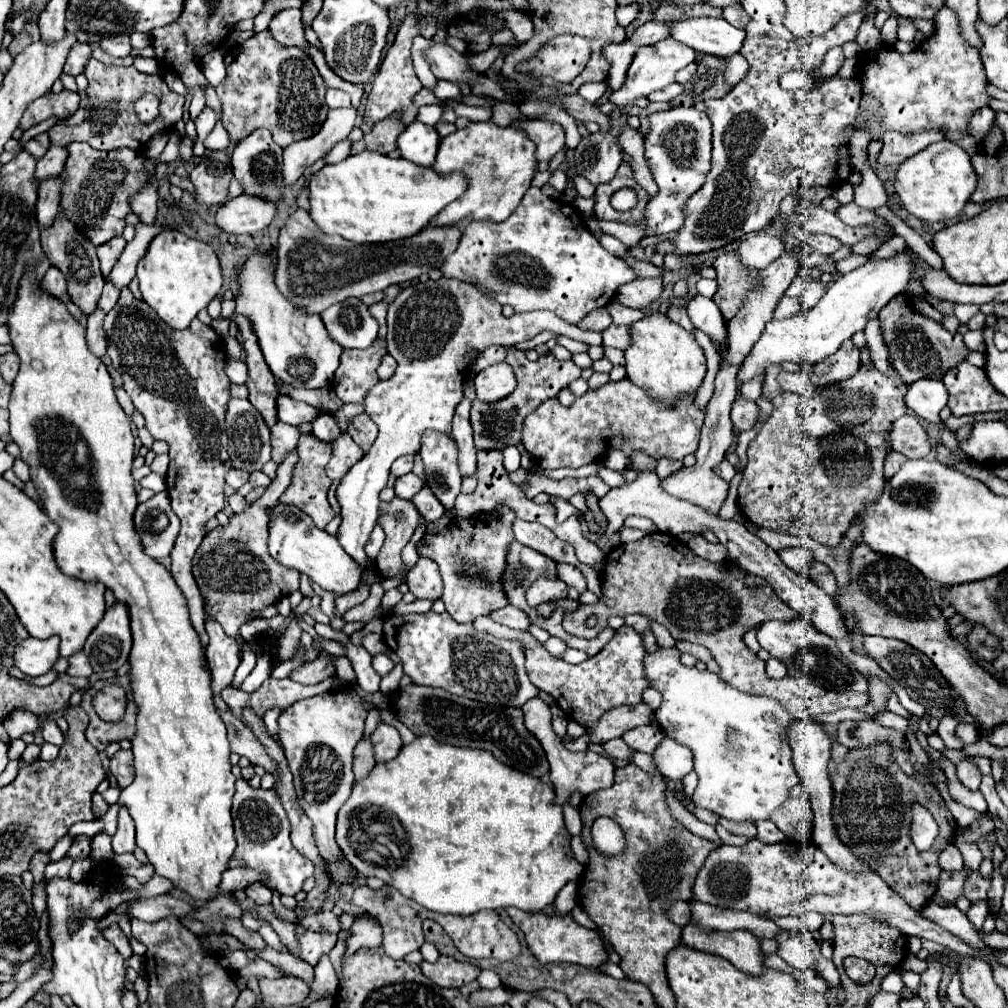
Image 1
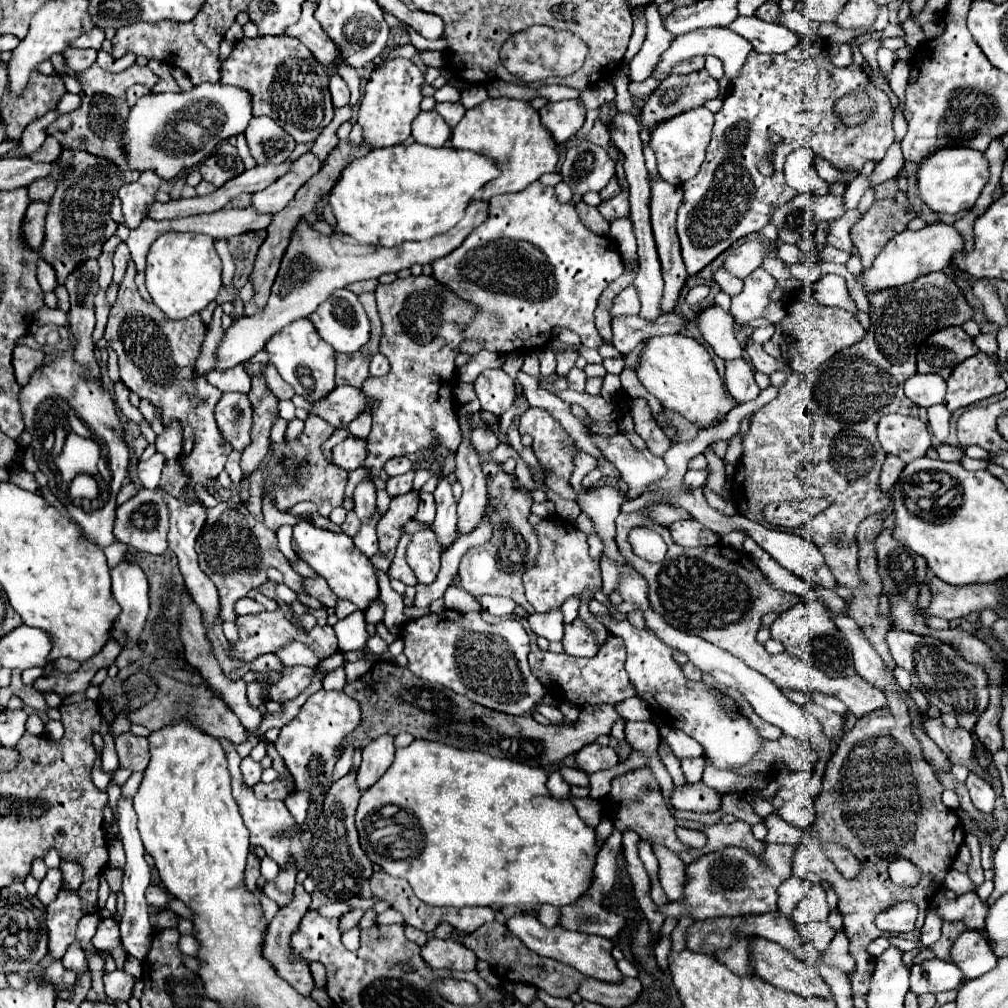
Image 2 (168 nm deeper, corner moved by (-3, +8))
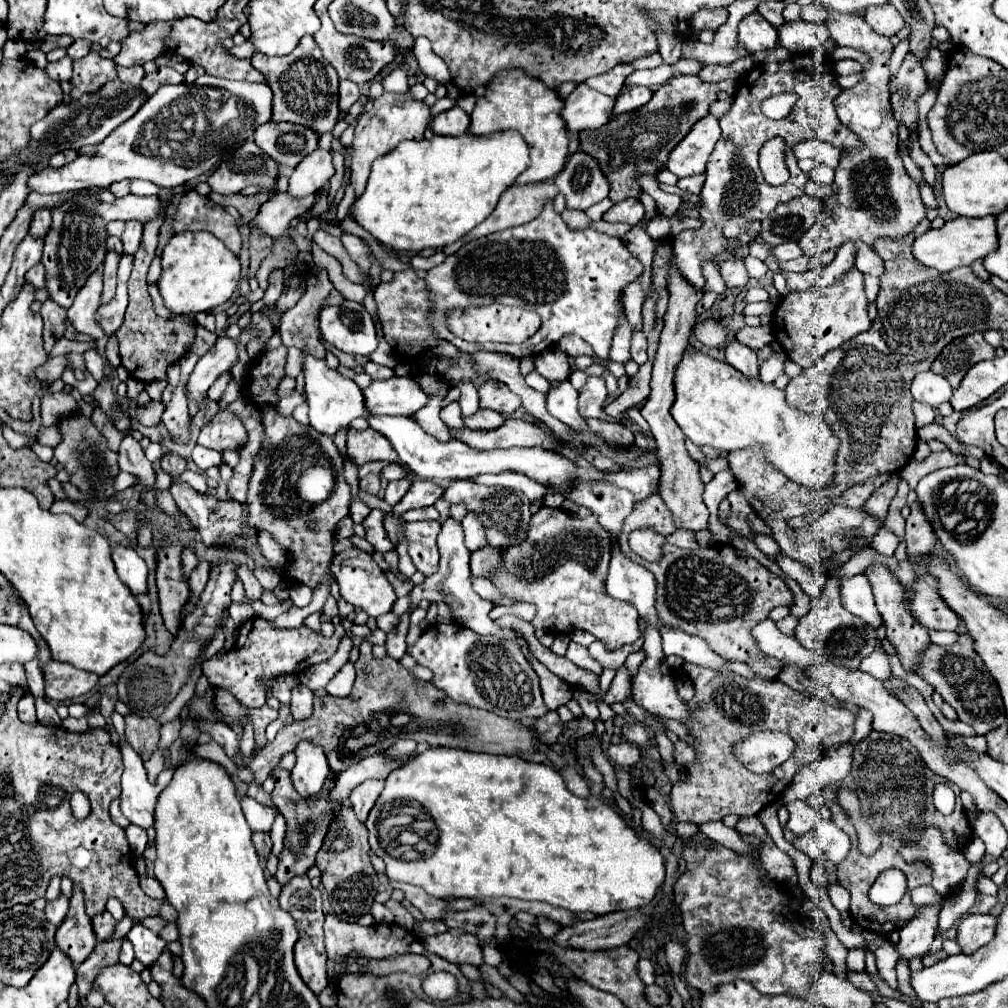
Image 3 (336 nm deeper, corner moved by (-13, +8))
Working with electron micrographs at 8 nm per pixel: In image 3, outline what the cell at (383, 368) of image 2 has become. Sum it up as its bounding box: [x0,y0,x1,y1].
[364,361,394,379]

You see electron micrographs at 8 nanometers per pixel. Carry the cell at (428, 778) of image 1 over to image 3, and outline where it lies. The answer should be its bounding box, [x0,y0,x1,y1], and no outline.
[366,747,664,915]

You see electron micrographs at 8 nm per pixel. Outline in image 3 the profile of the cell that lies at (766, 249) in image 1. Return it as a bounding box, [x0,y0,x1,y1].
[720,255,750,289]

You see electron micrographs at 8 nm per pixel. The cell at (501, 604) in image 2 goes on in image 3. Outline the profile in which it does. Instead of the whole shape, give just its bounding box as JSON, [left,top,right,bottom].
[472,577,502,601]

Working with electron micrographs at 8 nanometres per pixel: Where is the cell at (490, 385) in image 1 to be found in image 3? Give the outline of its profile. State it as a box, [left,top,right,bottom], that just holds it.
[478,381,522,415]

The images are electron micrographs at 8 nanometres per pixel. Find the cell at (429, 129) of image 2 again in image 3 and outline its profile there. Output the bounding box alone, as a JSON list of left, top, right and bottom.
[430,69,568,185]

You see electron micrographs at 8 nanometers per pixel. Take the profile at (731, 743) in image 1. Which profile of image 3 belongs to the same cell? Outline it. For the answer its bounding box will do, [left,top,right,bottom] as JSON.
[632,625,690,723]

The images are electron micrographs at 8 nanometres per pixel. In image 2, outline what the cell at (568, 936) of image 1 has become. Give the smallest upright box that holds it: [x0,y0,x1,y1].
[508,915,624,983]

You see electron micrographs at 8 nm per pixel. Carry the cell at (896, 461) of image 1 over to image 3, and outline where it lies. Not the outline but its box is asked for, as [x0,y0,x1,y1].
[864,473,900,519]

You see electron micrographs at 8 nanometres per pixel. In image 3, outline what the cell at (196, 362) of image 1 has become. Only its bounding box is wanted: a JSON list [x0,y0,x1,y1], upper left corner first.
[114,217,196,383]

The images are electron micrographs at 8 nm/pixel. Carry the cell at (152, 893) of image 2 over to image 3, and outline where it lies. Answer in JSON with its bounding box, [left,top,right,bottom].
[140,875,166,899]

